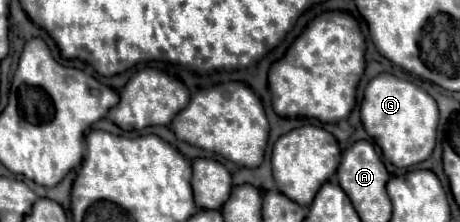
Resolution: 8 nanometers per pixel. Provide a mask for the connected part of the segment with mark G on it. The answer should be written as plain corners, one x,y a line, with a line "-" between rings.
381,73
365,87
361,121
367,135
381,147
383,157
395,167
411,167
425,161
435,147
439,109
435,99
410,80

